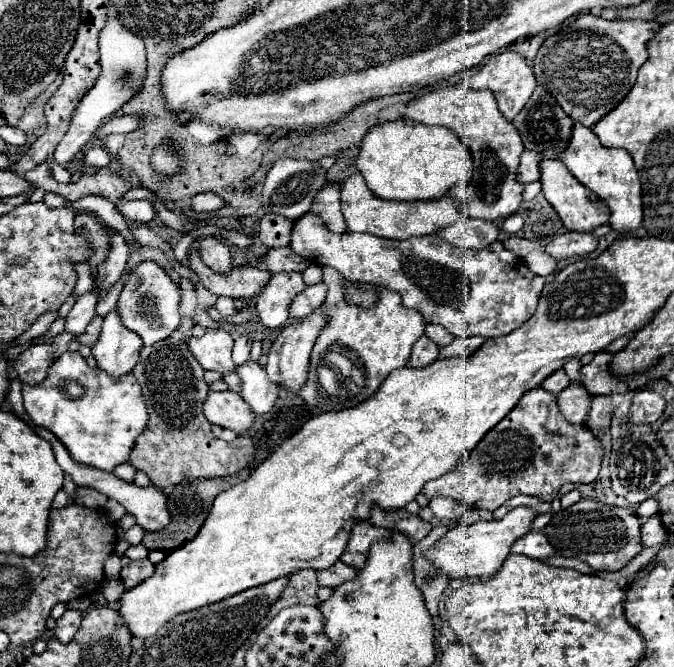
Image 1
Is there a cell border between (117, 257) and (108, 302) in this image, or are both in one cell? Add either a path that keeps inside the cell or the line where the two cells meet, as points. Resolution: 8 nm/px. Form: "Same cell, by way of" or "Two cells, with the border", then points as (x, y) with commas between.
Two cells, with the border (100, 298), (104, 298), (107, 295), (107, 292), (110, 290), (110, 288), (114, 286), (114, 284), (119, 279), (121, 279), (121, 277), (124, 277)

